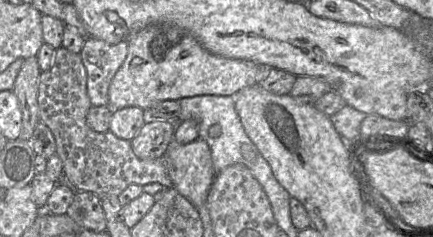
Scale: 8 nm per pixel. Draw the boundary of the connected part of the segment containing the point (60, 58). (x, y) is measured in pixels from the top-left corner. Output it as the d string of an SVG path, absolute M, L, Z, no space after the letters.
M64 47L55 49L50 69L41 71L38 88L39 120L51 130L56 153L63 163L64 176L75 191L90 191L99 198L122 193L130 184L144 186L160 183L173 187L164 155L157 159L138 158L131 141L115 136L110 130L99 133L86 123L91 102L87 94L87 72L80 54Z

